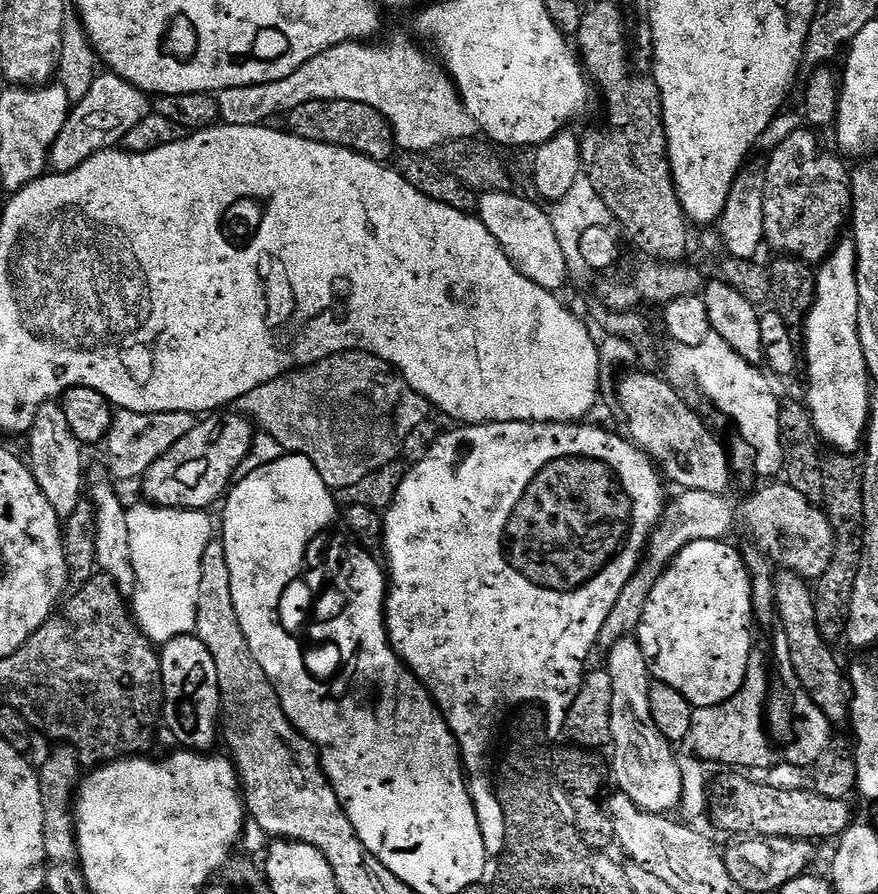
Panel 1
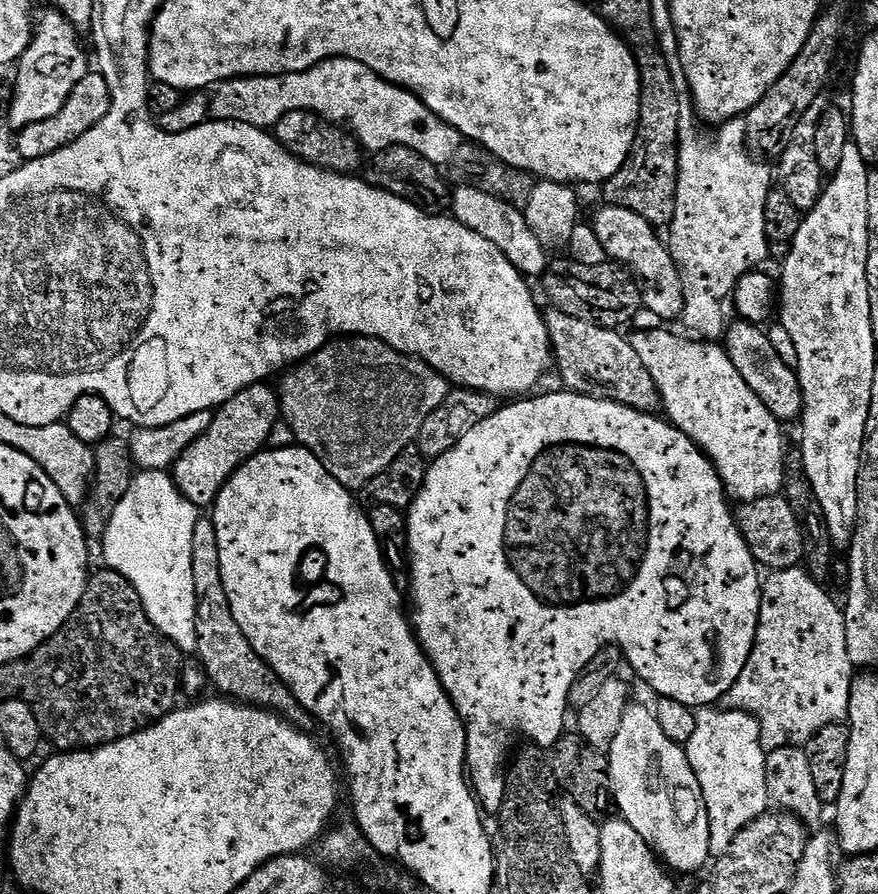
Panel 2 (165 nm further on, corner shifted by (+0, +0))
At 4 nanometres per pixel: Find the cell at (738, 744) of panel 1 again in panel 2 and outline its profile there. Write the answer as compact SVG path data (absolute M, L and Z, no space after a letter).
M802 566L775 569L763 579L759 624L750 658L738 681L718 702L724 711L750 713L760 722L760 741L767 753L784 747L803 747L819 730L830 724L843 723L848 717L856 667L850 662L846 648L843 609L822 588Z

